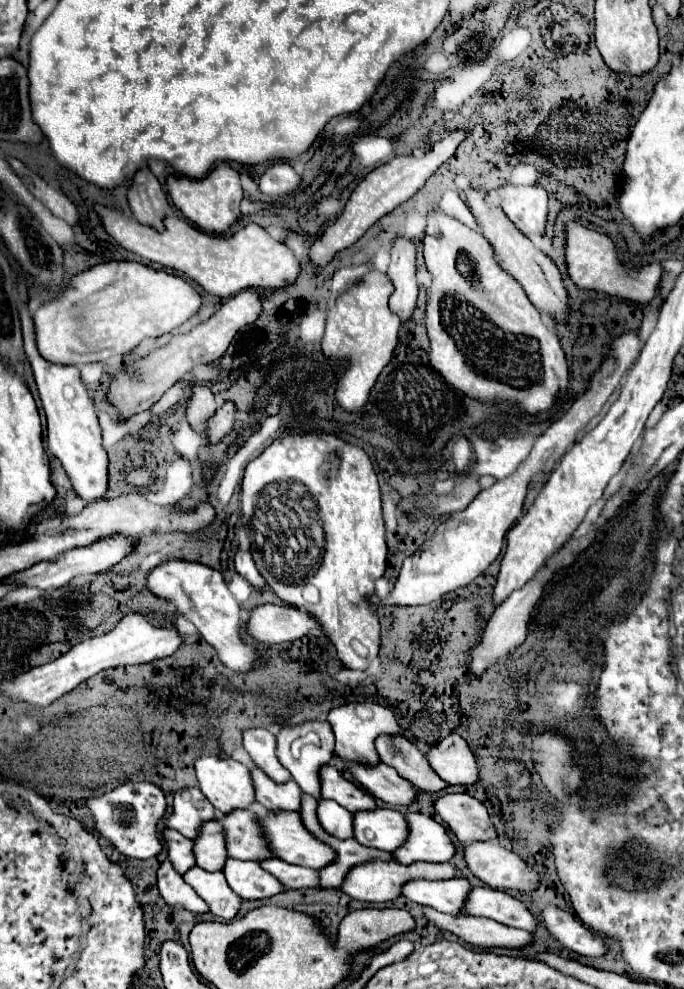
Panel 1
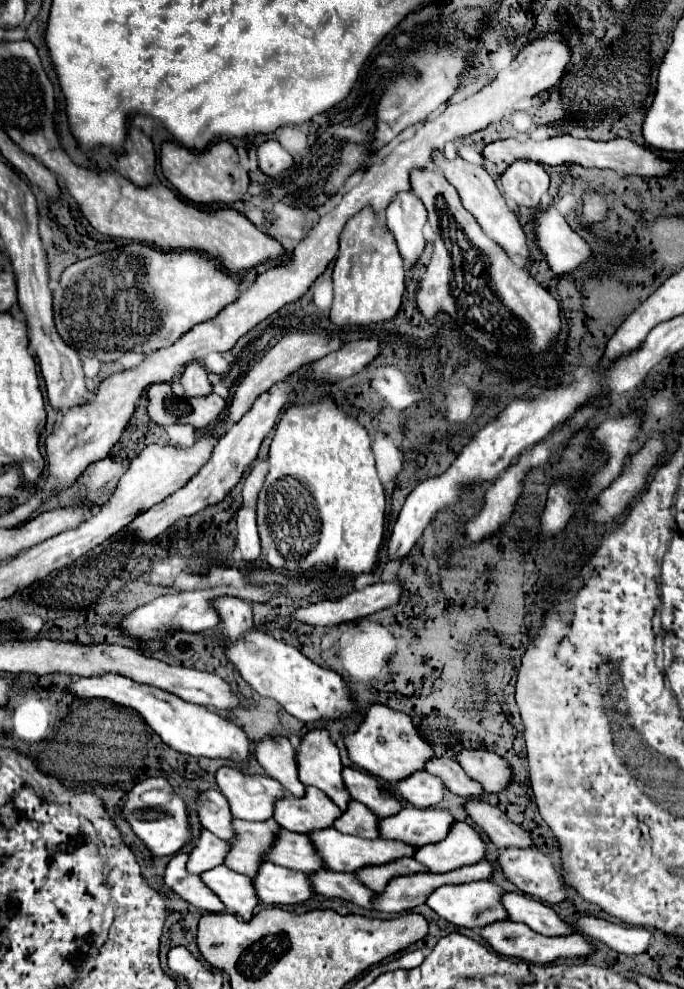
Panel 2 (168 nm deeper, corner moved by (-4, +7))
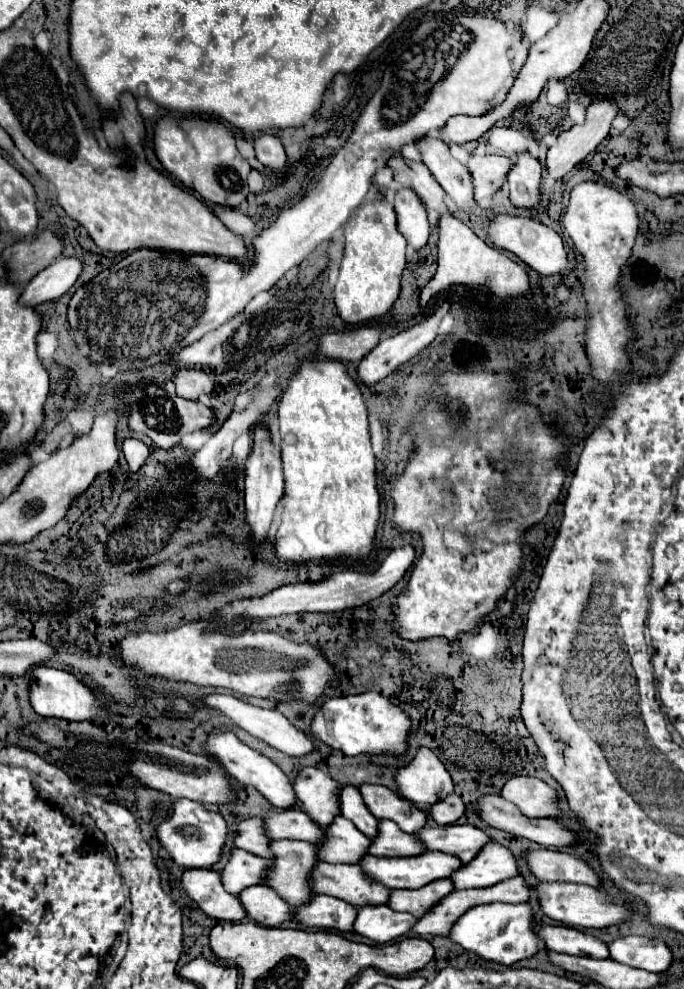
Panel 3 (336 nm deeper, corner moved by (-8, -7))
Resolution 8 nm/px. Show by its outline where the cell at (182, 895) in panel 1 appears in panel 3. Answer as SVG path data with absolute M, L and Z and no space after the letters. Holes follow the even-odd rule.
M189 869L183 873L185 893L205 911L205 915L219 921L241 921L247 917L239 897L223 889L221 873L211 869Z

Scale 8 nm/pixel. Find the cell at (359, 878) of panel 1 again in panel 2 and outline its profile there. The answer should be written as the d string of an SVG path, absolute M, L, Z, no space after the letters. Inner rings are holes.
M479 861L475 865L467 865L463 869L453 869L451 873L411 873L411 875L399 875L395 879L391 879L387 883L387 887L381 893L373 895L373 907L377 911L385 911L385 913L405 913L421 903L425 903L427 895L441 887L441 885L459 885L459 883L467 883L467 881L479 881L479 879L489 879L491 877L491 863L489 861Z

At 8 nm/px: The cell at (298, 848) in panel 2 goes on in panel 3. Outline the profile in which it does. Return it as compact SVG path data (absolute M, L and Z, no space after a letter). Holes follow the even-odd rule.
M319 863L311 873L311 885L313 891L339 897L355 907L363 907L363 903L387 905L391 895L389 887L369 879L359 865Z

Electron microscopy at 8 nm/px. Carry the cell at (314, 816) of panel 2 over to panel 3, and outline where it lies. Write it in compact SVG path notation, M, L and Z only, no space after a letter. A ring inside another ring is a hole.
M335 817L333 825L325 829L327 841L323 845L317 845L319 859L327 863L349 863L357 865L359 859L367 853L367 839L355 825L343 817Z

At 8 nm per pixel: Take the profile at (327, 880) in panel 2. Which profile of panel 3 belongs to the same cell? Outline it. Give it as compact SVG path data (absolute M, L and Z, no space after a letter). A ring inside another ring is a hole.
M387 905L379 907L359 907L357 919L355 919L355 931L369 937L375 943L389 943L397 937L403 937L411 931L411 923L415 923L415 917L409 913L397 913L391 911Z

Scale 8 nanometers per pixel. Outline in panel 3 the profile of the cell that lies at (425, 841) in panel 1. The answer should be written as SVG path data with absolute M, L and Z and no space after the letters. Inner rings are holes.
M489 843L471 863L455 871L451 879L455 889L483 889L517 875L521 873L513 853L499 843Z

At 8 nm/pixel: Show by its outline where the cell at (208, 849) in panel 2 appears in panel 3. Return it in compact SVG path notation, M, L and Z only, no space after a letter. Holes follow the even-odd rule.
M235 849L231 855L231 861L223 869L223 885L229 893L237 895L239 891L251 887L251 885L261 885L263 875L267 875L267 867L271 867L269 859L251 855L243 849Z

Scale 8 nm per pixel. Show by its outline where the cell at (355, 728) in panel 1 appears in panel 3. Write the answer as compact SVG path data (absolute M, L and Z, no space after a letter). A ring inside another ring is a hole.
M421 747L413 761L397 771L401 795L417 807L431 807L453 793L453 781L441 759L427 747Z

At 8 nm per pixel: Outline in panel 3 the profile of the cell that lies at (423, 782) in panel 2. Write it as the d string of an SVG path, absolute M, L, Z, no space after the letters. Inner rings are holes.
M449 795L445 801L431 805L429 813L439 825L453 825L465 815L465 803L457 795Z

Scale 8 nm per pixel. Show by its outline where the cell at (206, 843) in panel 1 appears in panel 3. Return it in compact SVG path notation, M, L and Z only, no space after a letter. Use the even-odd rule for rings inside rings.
M273 841L271 849L275 853L275 863L267 871L265 885L275 889L293 907L307 903L307 895L313 895L309 875L319 863L315 855L315 845L305 841Z

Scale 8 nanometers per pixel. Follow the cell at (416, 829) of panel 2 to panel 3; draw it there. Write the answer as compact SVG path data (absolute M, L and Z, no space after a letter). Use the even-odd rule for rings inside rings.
M469 823L465 825L447 825L447 827L423 827L419 831L419 839L429 851L441 851L449 855L457 855L463 863L475 859L475 855L491 843L491 837L483 833L479 827Z

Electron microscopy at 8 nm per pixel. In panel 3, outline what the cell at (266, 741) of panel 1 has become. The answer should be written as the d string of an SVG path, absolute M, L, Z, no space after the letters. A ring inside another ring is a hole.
M305 767L295 779L295 793L299 805L305 809L311 819L315 819L321 827L327 827L339 811L339 791L343 785L331 779L317 767Z

